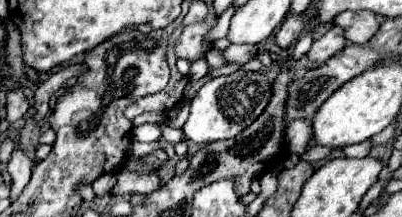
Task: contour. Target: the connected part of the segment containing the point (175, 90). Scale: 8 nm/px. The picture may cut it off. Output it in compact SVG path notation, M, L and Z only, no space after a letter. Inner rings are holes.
M175 54L167 56L167 60L169 60L169 68L171 68L171 80L169 80L167 88L157 92L157 94L151 94L147 98L141 98L139 102L133 102L131 106L127 106L125 116L129 120L133 120L139 114L145 114L145 112L167 112L183 100L183 90L189 84L189 78L179 74L179 70L175 68L175 62L177 62Z

